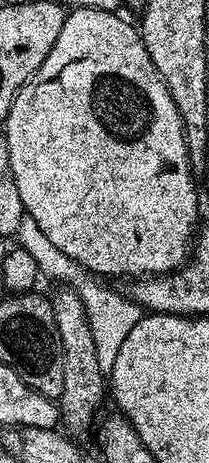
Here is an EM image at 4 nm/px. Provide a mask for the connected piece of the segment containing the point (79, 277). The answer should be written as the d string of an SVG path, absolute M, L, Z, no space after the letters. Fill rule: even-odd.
M23 215L18 227L16 244L36 258L36 266L46 276L48 274L54 280L62 280L58 282L65 282L80 294L80 302L84 302L84 314L88 314L88 326L92 326L92 338L96 341L96 358L100 358L103 372L109 374L116 362L116 354L124 342L122 337L128 334L128 330L132 330L132 326L136 326L136 322L140 322L144 309L135 300L131 300L129 295L117 296L117 290L106 285L109 283L80 270L75 260L64 254L64 250L56 250L56 246L48 242L44 230L36 226L36 218Z

